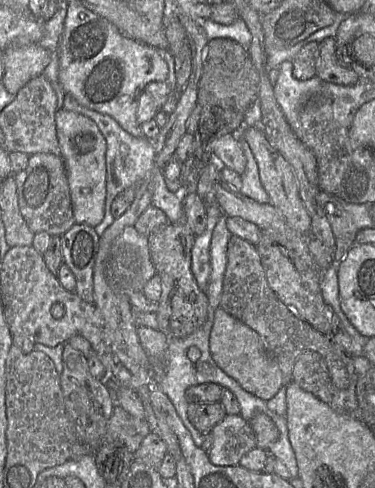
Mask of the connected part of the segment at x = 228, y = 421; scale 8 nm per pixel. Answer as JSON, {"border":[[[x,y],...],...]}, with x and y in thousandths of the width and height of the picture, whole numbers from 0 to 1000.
{"border":[[[605,848],[589,865],[568,875],[563,887],[568,910],[555,926],[555,936],[576,955],[632,955],[643,939],[685,914],[672,875],[643,850]]]}

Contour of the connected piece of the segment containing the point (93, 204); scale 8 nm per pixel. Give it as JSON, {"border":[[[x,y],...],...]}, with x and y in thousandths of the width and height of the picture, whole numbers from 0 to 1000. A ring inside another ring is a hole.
{"border":[[[157,223],[147,236],[152,281],[171,330],[195,436],[203,457],[259,463],[280,439],[283,285],[240,242],[195,227]]]}

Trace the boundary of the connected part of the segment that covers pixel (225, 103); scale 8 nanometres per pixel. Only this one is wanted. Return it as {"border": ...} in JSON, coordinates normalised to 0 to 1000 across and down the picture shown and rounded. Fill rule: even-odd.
{"border":[[[571,78],[557,82],[541,102],[541,139],[528,184],[525,209],[539,219],[536,242],[528,268],[517,275],[520,291],[509,314],[488,332],[491,400],[523,391],[523,375],[536,346],[555,330],[571,324],[565,320],[565,295],[595,277],[619,273],[627,266],[643,266],[659,254],[659,232],[691,201],[691,191],[691,154],[675,135],[664,105],[635,86],[611,78]]]}

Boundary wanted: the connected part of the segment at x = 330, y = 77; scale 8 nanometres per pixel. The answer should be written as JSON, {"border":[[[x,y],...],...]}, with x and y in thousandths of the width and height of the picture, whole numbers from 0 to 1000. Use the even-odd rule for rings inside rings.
{"border":[[[875,76],[851,88],[843,154],[853,164],[920,176],[947,172],[957,156],[944,143],[923,137],[899,119],[893,78]]]}

